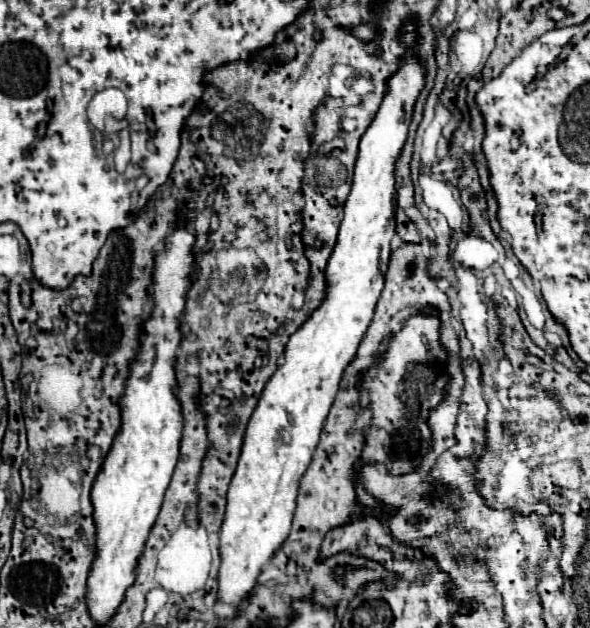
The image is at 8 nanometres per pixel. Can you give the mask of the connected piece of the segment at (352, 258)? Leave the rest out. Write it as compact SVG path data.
M405 24L401 34L401 46L405 50L405 64L397 70L393 78L387 82L387 96L383 98L383 104L367 128L367 132L361 138L359 144L359 156L355 162L355 174L351 184L351 194L345 202L345 216L339 228L337 244L327 260L325 266L325 300L319 304L319 308L313 310L313 314L307 318L307 322L289 338L285 346L285 364L277 368L277 372L267 382L259 404L247 424L239 464L235 470L235 476L229 486L227 494L227 512L221 526L221 566L219 566L219 592L217 602L229 604L231 608L241 608L247 604L249 594L257 586L257 578L263 570L263 566L275 556L275 552L281 548L281 544L287 540L291 532L291 520L295 512L295 500L299 492L299 480L305 474L313 450L319 442L319 434L323 428L323 422L329 414L329 408L333 404L333 398L339 390L341 376L349 362L355 358L357 348L367 332L367 326L373 320L373 310L379 300L379 294L383 290L383 278L389 262L389 242L395 234L395 208L397 208L397 194L395 194L395 160L401 152L407 130L411 122L411 112L415 106L415 100L423 88L423 66L413 58L413 42L417 38L415 26Z

